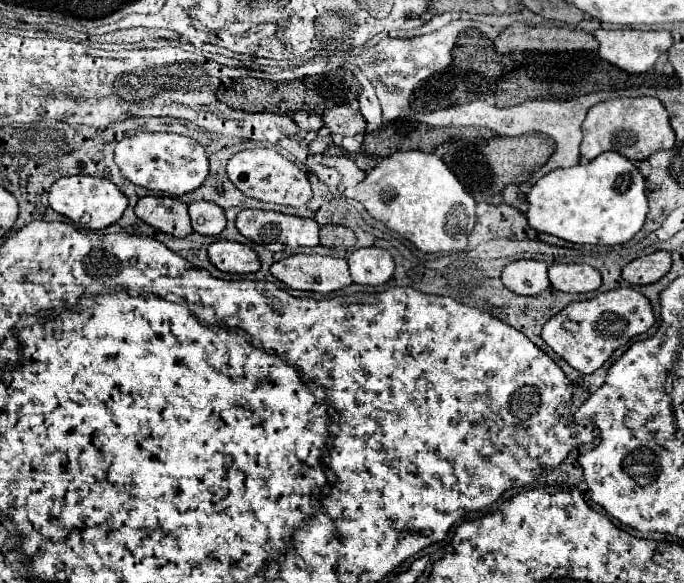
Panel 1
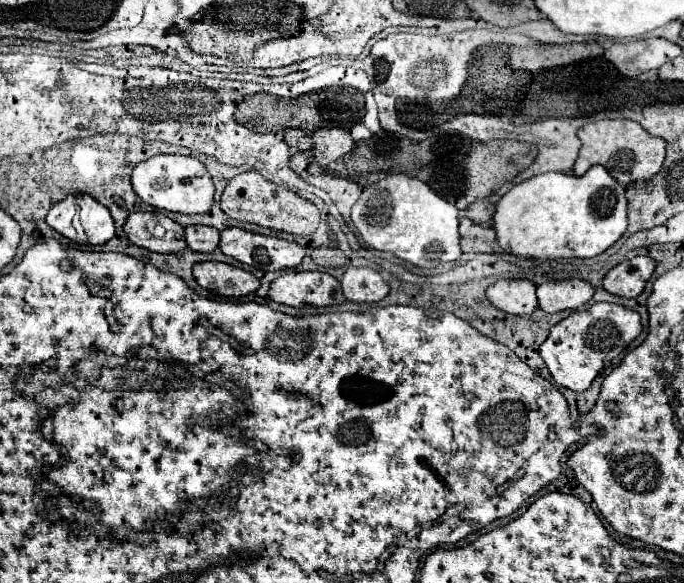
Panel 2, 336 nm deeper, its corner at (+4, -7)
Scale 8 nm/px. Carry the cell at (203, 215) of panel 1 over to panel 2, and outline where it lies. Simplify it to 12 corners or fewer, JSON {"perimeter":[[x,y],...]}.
{"perimeter":[[205,225],[185,227],[191,251],[211,253],[219,231]]}

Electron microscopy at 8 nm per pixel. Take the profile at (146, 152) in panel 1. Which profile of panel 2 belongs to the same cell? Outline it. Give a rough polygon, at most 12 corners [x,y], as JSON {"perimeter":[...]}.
{"perimeter":[[155,155],[131,175],[151,207],[207,213],[213,181],[187,155]]}

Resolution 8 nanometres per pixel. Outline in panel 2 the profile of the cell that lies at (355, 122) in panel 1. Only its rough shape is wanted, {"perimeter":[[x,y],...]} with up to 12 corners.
{"perimeter":[[317,129],[313,159],[329,165],[351,151],[345,129]]}

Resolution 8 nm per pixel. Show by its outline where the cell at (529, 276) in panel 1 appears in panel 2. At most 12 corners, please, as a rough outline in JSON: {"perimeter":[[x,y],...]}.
{"perimeter":[[499,279],[485,295],[511,315],[537,309],[535,285]]}

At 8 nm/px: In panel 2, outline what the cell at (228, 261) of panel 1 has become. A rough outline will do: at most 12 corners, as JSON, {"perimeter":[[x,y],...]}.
{"perimeter":[[197,263],[203,289],[245,297],[259,289],[253,273],[227,263]]}

